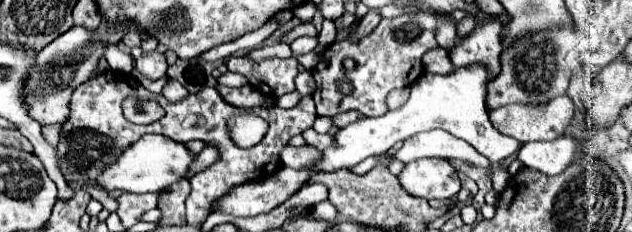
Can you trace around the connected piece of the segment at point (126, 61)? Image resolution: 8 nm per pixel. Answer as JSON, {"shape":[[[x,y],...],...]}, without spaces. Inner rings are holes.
{"shape":[[[114,43],[104,45],[104,57],[106,57],[106,61],[112,69],[118,69],[118,71],[124,71],[124,73],[132,71],[132,57],[128,53],[120,51],[118,45],[114,45]]]}

